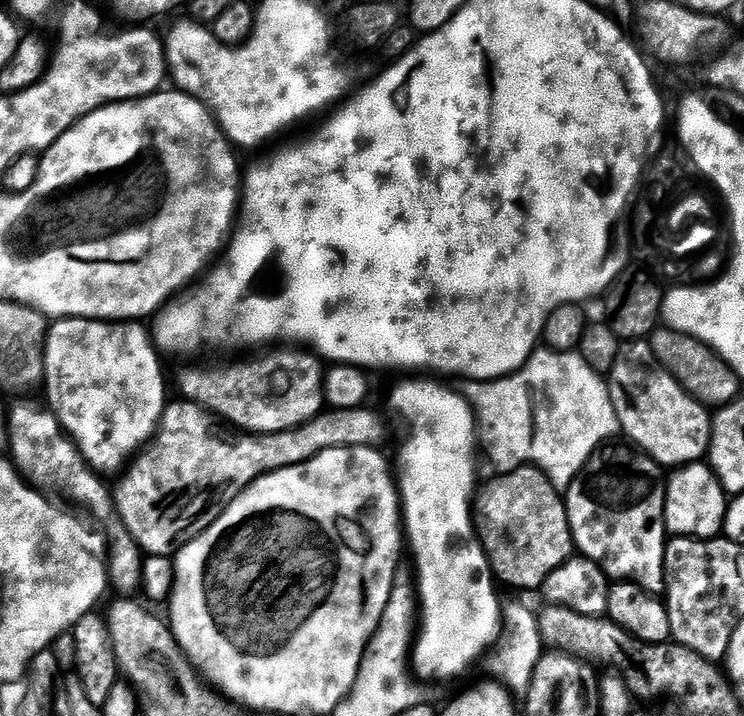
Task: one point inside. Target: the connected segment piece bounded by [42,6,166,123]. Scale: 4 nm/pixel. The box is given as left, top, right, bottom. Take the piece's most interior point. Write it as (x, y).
(96, 69)

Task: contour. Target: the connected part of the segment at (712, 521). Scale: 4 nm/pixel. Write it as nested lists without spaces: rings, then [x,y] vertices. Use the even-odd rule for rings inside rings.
[[[697,462],[686,464],[675,469],[676,472],[666,480],[666,491],[664,494],[665,526],[673,537],[691,536],[698,540],[711,540],[721,535],[724,526],[724,514],[726,511],[726,493],[720,485],[720,479],[707,463]]]

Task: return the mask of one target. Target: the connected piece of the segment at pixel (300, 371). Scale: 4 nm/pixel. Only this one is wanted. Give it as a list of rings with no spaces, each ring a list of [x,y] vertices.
[[[268,356],[261,364],[236,364],[221,372],[184,372],[179,395],[208,409],[233,429],[248,434],[285,432],[325,411],[325,369],[312,356]]]

